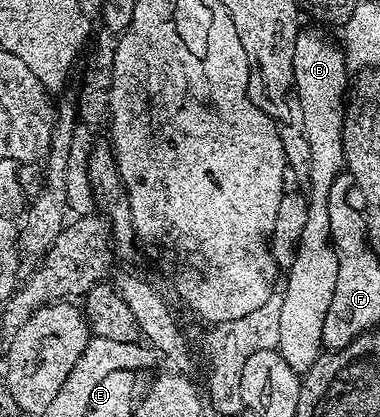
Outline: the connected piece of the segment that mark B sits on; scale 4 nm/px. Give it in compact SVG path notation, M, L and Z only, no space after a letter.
M309 25L307 29L298 30L295 43L295 65L293 66L293 78L295 95L299 98L305 116L306 137L310 146L310 177L307 182L307 222L303 228L302 236L299 237L299 245L296 247L295 261L287 269L287 285L283 290L284 301L281 309L278 351L285 361L298 374L303 375L309 371L319 355L322 354L322 331L323 320L327 315L327 309L331 305L331 297L334 296L335 285L338 281L338 255L333 247L330 237L330 215L327 201L330 200L331 186L338 182L341 171L345 169L345 154L343 153L342 125L345 119L345 96L349 87L348 64L345 61L342 48L329 41L323 35L322 28Z

